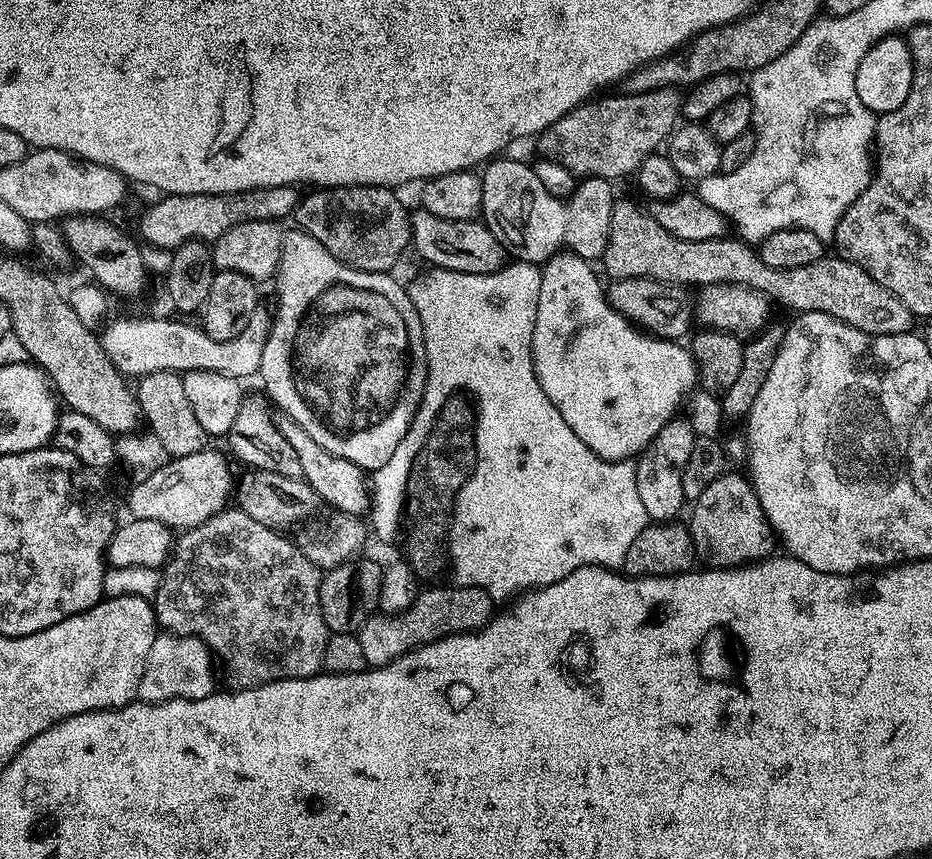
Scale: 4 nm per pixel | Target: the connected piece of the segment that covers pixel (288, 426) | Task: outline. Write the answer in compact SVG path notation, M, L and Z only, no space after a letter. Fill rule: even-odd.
M279 410L273 411L272 421L274 426L278 426L282 438L286 438L290 446L294 446L294 454L298 454L298 463L302 466L303 480L316 491L317 497L323 503L325 500L329 504L329 509L343 510L349 514L364 514L369 511L370 484L369 481L368 484L364 481L365 469L318 446L318 442L314 442L314 438L310 438L310 434L306 434L306 430L302 430L302 426L298 426L294 418L290 418L290 414Z

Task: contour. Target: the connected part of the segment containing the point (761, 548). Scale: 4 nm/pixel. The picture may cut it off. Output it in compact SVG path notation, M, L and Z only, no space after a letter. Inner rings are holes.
M732 470L714 478L703 494L691 505L692 517L686 527L692 536L695 555L708 568L742 568L767 560L773 555L774 531L764 516L756 491L747 479L735 476Z

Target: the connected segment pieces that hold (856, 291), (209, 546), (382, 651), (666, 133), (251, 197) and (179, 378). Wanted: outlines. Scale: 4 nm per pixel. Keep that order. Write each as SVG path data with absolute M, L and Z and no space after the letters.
M617 199L613 203L603 264L612 280L650 278L685 286L737 284L762 293L773 305L793 308L793 313L825 312L871 336L893 336L914 328L911 310L854 262L835 254L825 254L818 262L810 262L810 266L778 270L766 266L753 245L728 234L706 238L706 242L674 238L674 234L662 230L647 211L628 200Z
M235 506L225 507L224 511L216 512L210 517L206 522L202 522L198 526L181 531L179 535L175 537L174 543L168 553L168 559L164 561L162 565L162 571L160 572L160 585L156 591L154 597L154 607L156 609L156 622L157 625L165 633L174 636L196 636L197 639L201 640L206 647L208 647L209 652L212 653L213 657L224 667L224 676L228 679L227 687L232 690L239 690L241 688L257 688L258 686L266 686L270 682L278 682L279 680L293 680L294 678L310 678L311 676L317 675L324 667L324 659L326 658L326 648L327 642L330 637L328 627L326 626L326 618L322 618L322 606L320 605L320 582L322 579L321 569L314 566L314 562L310 562L310 558L306 558L306 554L302 554L302 550L297 548L295 543L291 539L288 540L284 537L285 533L283 531L271 528L270 526L262 526L262 522L257 522L256 519L250 518L250 514L246 514L242 509Z
M428 586L420 590L416 595L416 600L404 612L396 615L377 614L371 616L360 627L358 637L362 644L363 655L369 666L381 668L383 664L388 664L391 660L398 659L399 656L405 656L407 652L415 652L416 649L432 644L435 640L441 640L447 636L461 636L464 632L477 632L489 620L493 619L494 602L490 598L490 594L486 594L486 590L459 586L451 586L452 588L432 587L436 586Z
M676 86L649 92L628 92L624 96L604 94L580 104L541 132L539 155L552 159L577 178L602 178L616 182L619 176L631 177L645 158L665 143L682 120L682 93Z
M290 184L251 188L226 194L190 194L189 196L165 195L164 200L152 204L140 216L139 239L153 249L175 250L193 242L215 242L230 226L242 222L266 222L284 219L295 213L298 203L297 189Z
M151 372L139 377L135 381L134 391L136 401L140 403L140 414L147 431L155 435L162 446L168 451L169 457L185 456L186 454L198 454L204 451L209 443L209 436L206 430L202 430L202 425L198 423L198 418L194 414L194 409L190 407L190 401L186 398L186 386L183 375L179 372Z

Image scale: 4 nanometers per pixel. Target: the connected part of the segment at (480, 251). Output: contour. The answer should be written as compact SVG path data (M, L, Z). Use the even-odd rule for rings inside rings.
M423 210L411 213L412 238L411 247L425 260L425 265L445 268L466 274L490 274L504 267L506 253L504 247L494 238L494 234L479 219L447 220L438 218Z

